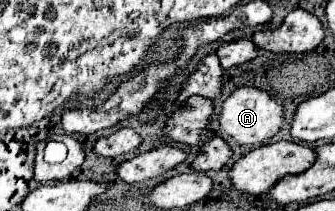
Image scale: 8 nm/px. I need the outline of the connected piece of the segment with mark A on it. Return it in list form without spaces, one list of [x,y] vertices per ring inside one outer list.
[[[239,87],[223,103],[221,133],[233,137],[237,143],[243,145],[265,145],[279,133],[283,119],[285,119],[285,109],[279,103],[275,103],[269,97],[269,93],[255,87]]]

